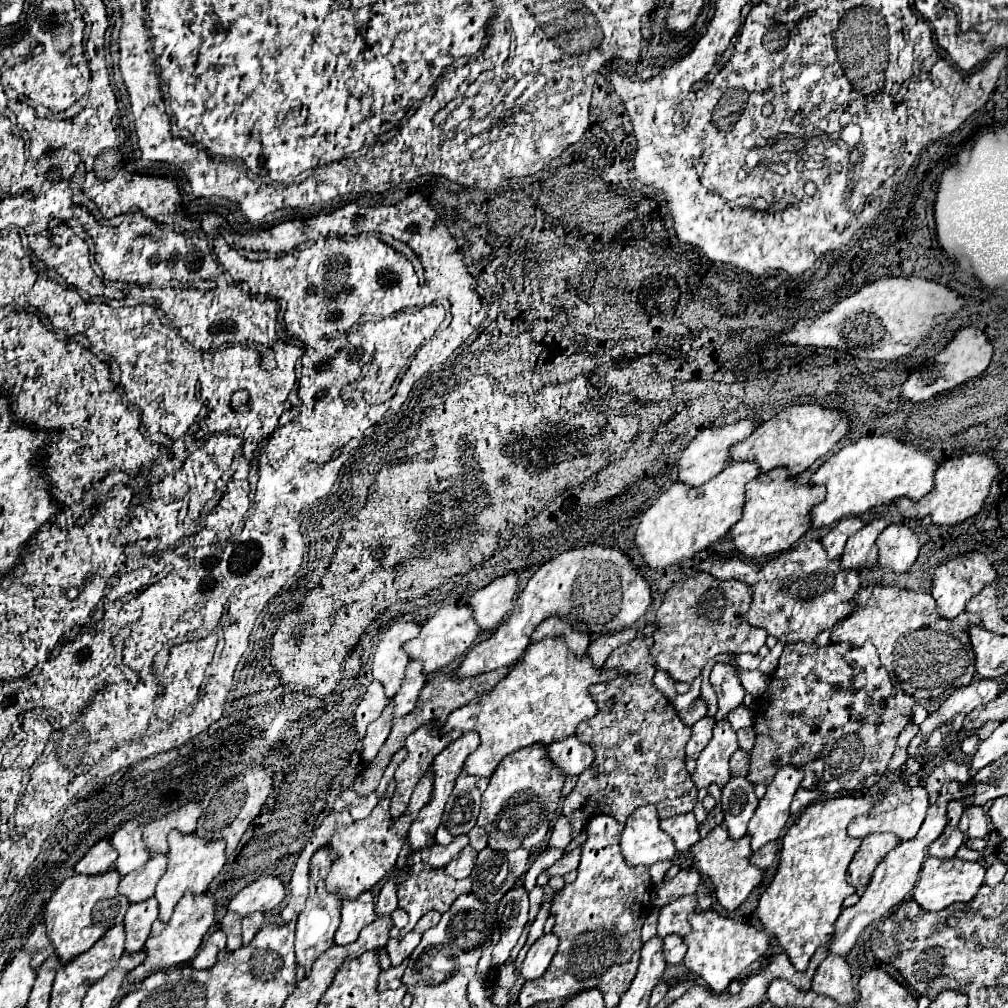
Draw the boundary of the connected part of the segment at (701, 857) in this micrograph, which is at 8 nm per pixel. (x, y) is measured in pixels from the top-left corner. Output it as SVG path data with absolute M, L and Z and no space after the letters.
M722 824L716 826L714 830L710 830L706 838L698 840L698 844L694 844L690 848L690 852L694 856L694 866L712 880L712 884L716 888L716 898L726 910L736 910L750 896L750 892L764 880L766 872L762 868L750 864L750 856L752 856L750 836L732 840L728 836L726 828L722 828Z

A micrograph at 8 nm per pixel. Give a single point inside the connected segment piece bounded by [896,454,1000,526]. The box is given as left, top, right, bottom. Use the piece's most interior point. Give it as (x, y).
(962, 484)

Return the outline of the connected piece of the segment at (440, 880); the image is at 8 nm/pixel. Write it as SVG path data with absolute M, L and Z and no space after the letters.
M414 858L414 866L400 876L398 882L398 908L402 908L404 912L408 912L409 923L400 930L399 939L403 938L410 930L414 928L414 924L422 918L422 914L438 910L438 912L446 912L452 902L460 896L472 890L472 880L456 880L444 874L444 868L430 868L428 864L422 864L422 860Z

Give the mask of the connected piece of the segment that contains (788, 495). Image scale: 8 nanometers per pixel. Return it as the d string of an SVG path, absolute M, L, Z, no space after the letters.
M774 468L758 474L746 484L744 516L732 526L732 542L738 552L748 558L760 558L774 552L788 550L804 532L810 530L810 512L826 496L826 488L814 484L800 484L790 476L788 468Z

